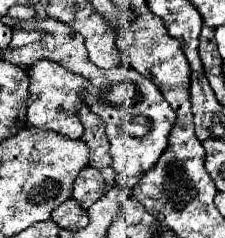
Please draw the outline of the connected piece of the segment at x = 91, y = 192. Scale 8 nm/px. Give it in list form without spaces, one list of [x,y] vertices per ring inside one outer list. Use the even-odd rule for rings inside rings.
[[[85,166],[73,184],[71,198],[79,202],[83,210],[87,210],[93,202],[97,202],[99,196],[103,196],[113,186],[115,186],[115,172],[111,168]]]

